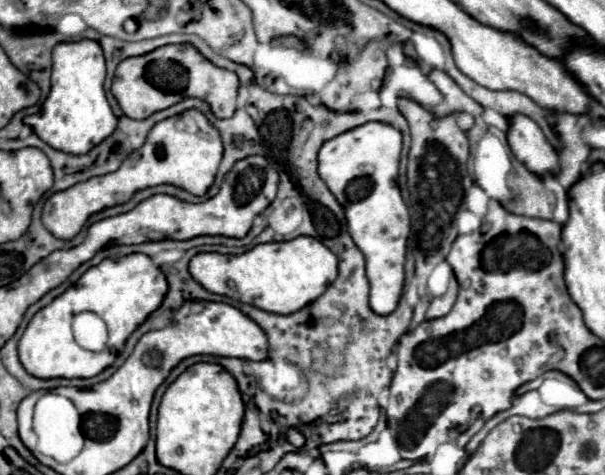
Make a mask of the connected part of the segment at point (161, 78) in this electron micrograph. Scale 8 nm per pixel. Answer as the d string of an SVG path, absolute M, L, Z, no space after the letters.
M165 45L147 55L129 57L117 65L111 93L117 99L121 111L127 117L143 119L151 113L169 109L183 101L183 97L199 97L209 103L211 111L219 119L227 119L235 113L239 79L233 71L219 69L209 63L193 45Z

